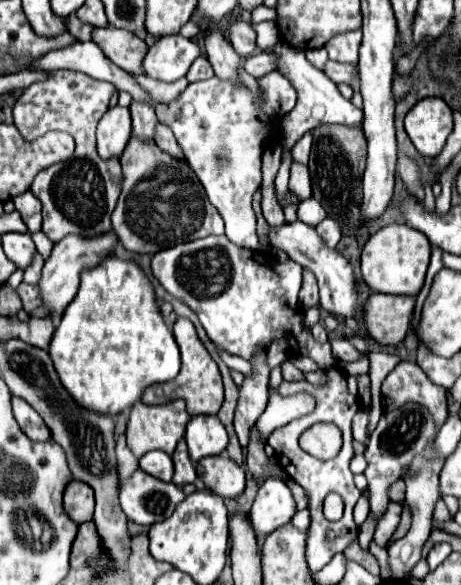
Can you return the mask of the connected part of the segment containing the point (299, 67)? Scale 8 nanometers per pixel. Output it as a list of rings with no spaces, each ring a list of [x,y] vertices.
[[[282,40],[266,50],[274,56],[278,56],[278,72],[284,74],[292,86],[296,88],[298,92],[298,102],[294,106],[292,112],[288,112],[284,118],[282,118],[282,146],[286,146],[288,150],[292,150],[292,146],[296,144],[296,140],[314,128],[314,124],[326,124],[326,122],[340,122],[340,124],[346,124],[346,126],[356,126],[362,122],[362,110],[358,110],[350,100],[344,100],[342,94],[338,92],[336,84],[332,80],[328,80],[324,76],[324,72],[320,72],[318,68],[312,68],[312,64],[308,64],[304,52],[296,50],[296,48],[288,48],[288,44],[284,44]]]

